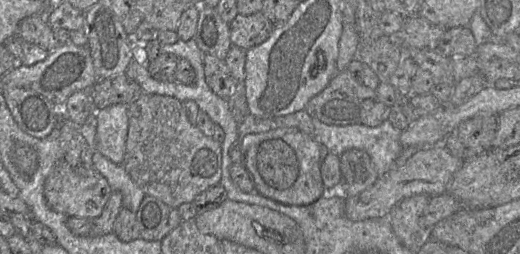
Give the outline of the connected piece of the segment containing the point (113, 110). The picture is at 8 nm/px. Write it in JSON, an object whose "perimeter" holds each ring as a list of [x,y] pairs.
{"perimeter":[[[115,104],[96,110],[95,151],[117,165],[122,163],[125,154],[128,106]]]}

